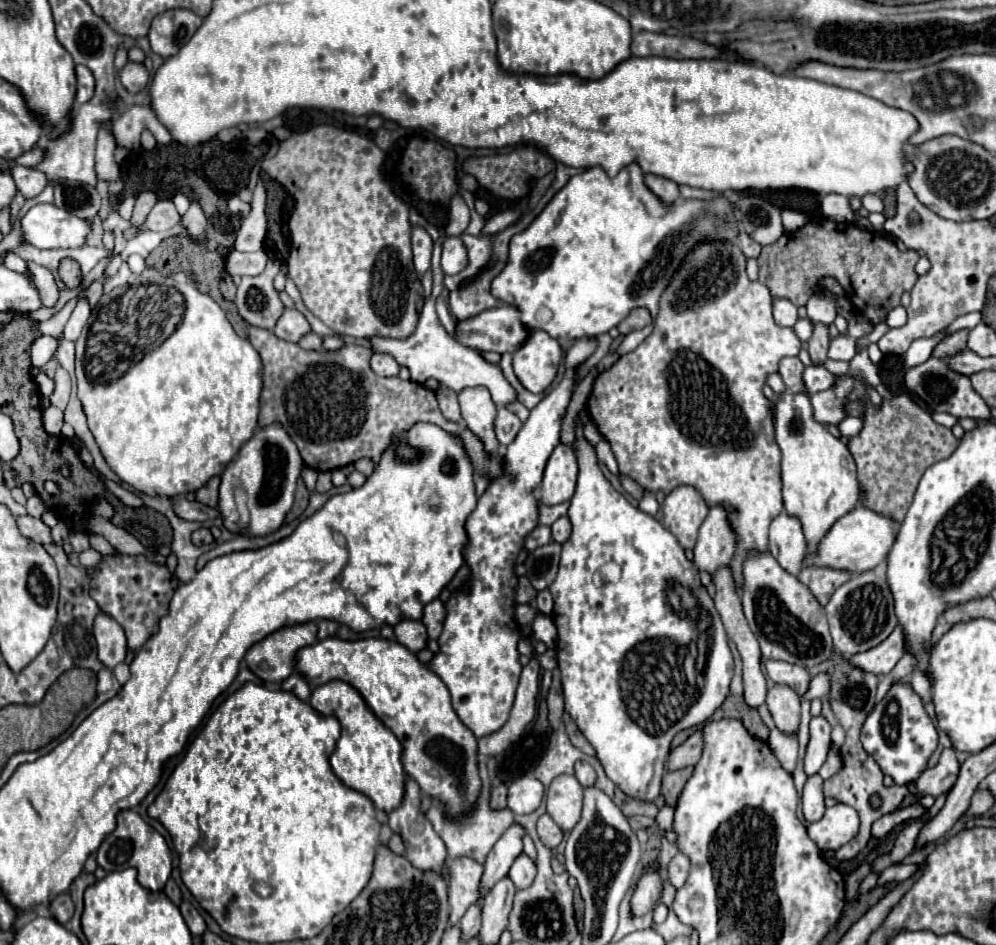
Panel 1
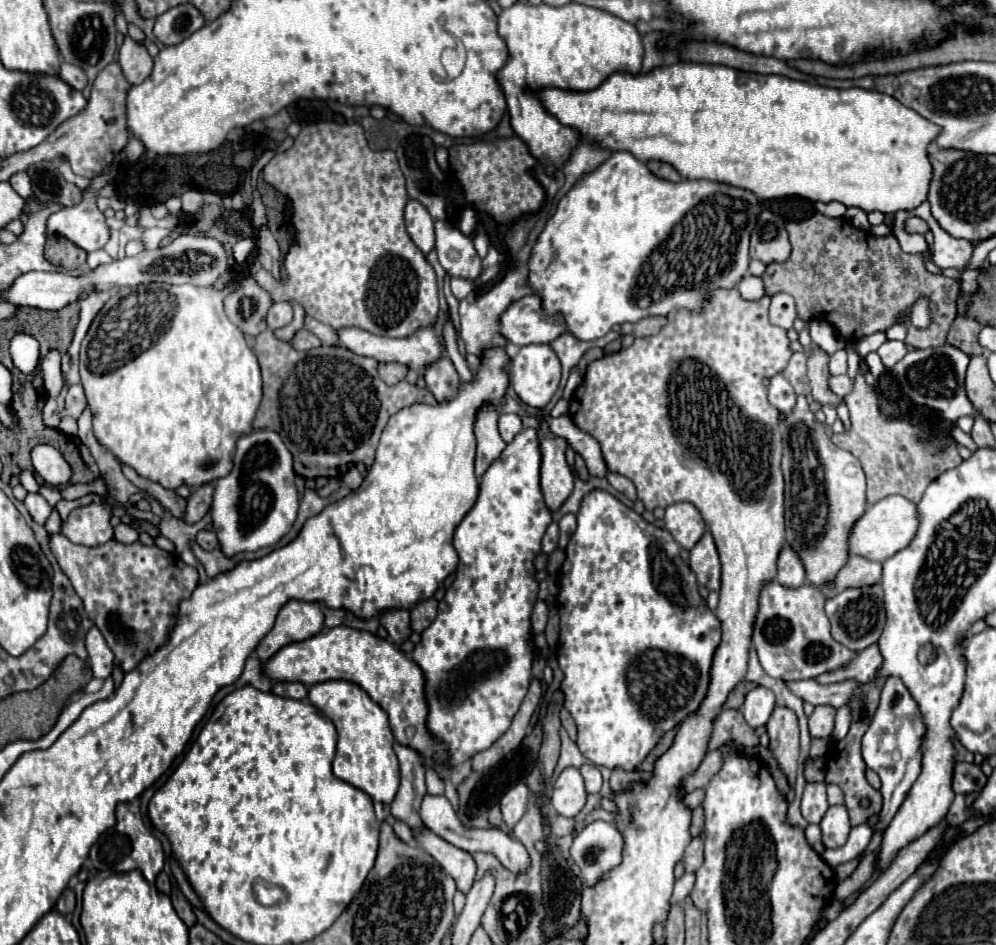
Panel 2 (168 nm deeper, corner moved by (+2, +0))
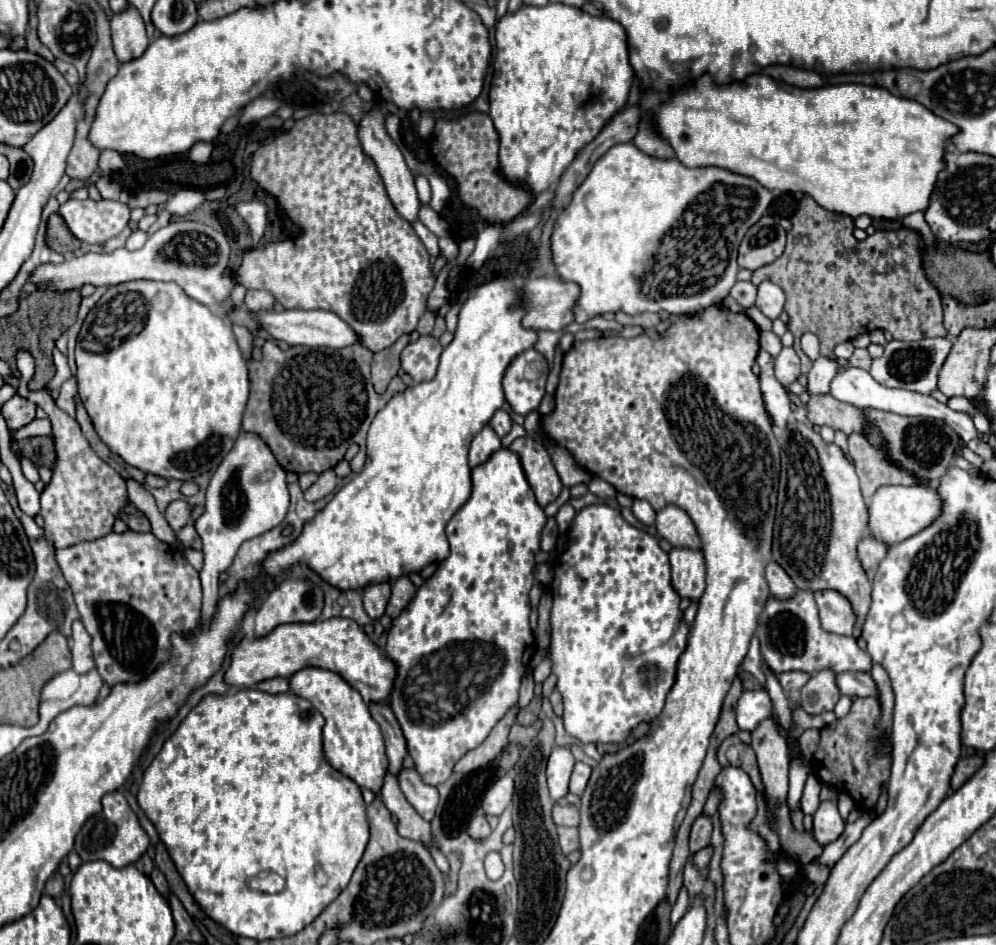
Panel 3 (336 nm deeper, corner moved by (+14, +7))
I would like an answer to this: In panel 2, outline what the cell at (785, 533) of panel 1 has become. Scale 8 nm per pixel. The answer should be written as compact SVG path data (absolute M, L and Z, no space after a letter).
M787 545L783 547L779 561L777 561L777 581L783 587L791 587L791 589L807 583L805 569L801 567L801 561L797 559L797 555L793 555L793 551L789 551Z

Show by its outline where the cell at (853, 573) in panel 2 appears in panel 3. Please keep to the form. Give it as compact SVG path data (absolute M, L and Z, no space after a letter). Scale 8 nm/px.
M865 536L861 540L861 544L857 546L857 558L861 560L861 566L863 566L869 580L873 580L873 576L877 572L877 566L883 560L885 554L887 554L887 546L883 542L877 542L871 536Z

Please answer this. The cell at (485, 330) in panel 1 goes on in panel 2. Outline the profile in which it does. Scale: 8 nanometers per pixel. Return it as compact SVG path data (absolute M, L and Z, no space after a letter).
M525 295L513 301L501 315L501 333L513 345L551 343L567 331L561 313L547 315L541 305L541 295Z

